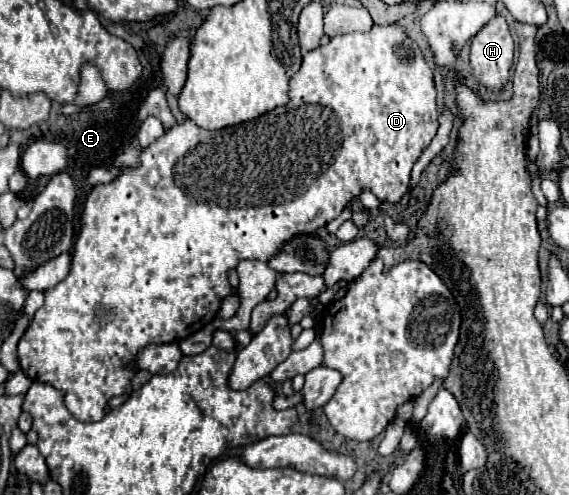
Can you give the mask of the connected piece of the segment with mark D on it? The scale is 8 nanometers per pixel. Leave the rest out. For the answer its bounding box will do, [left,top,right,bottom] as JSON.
[18,26,438,422]

